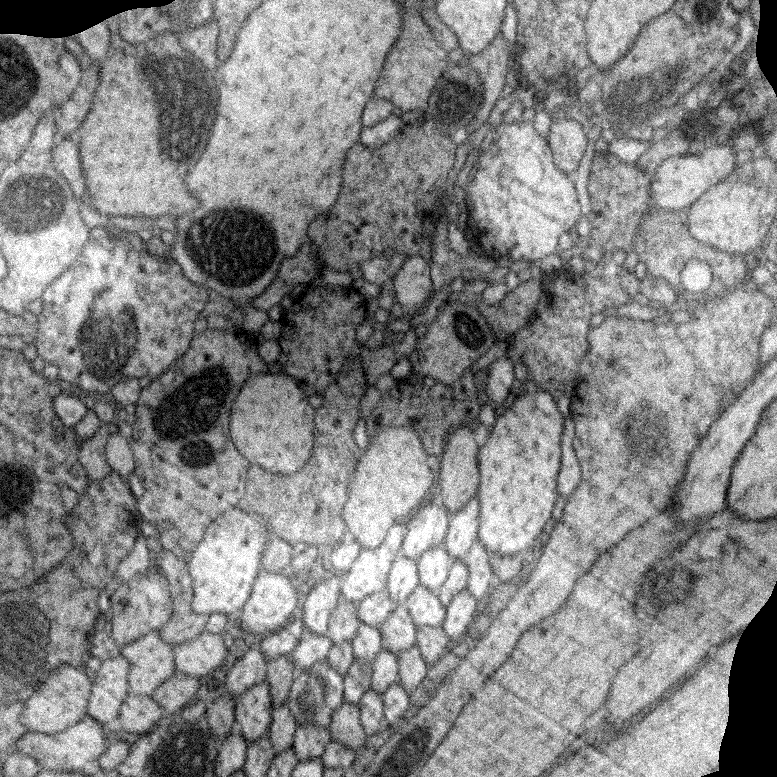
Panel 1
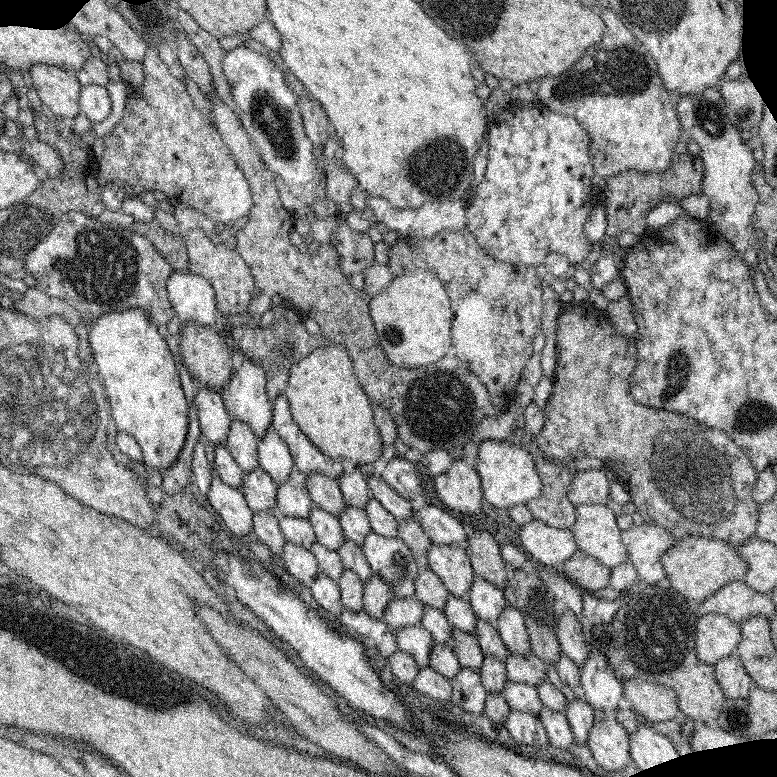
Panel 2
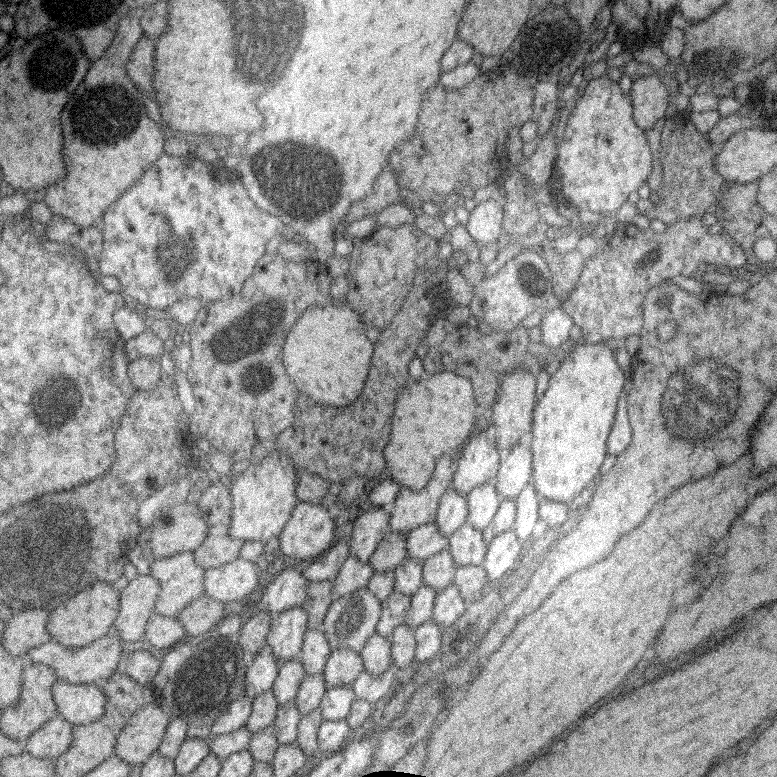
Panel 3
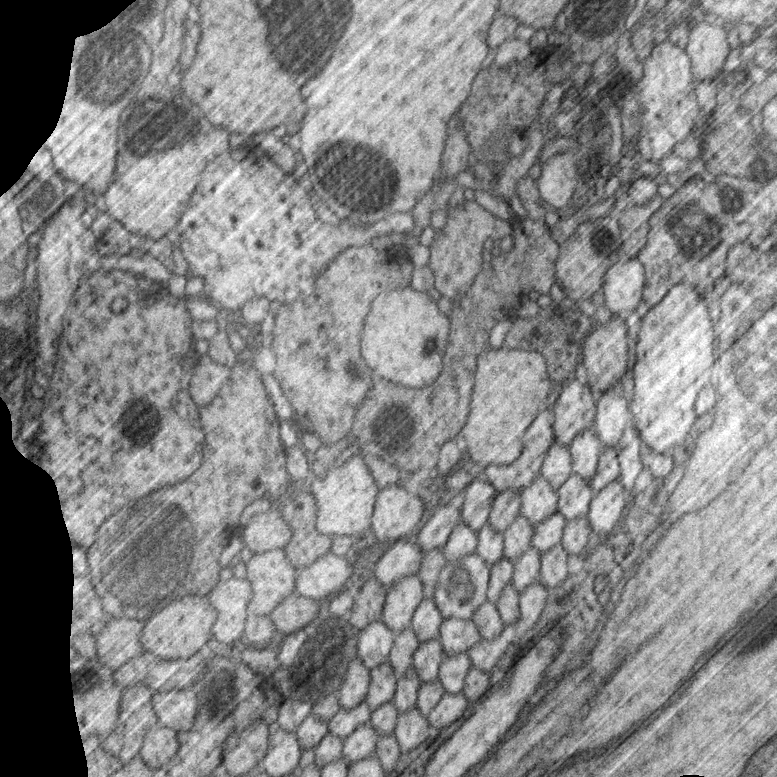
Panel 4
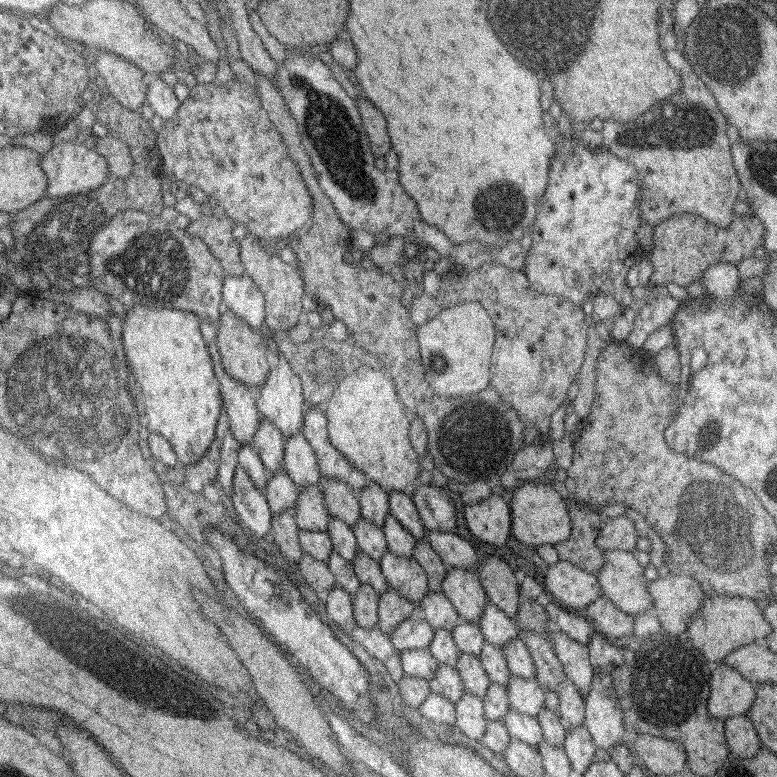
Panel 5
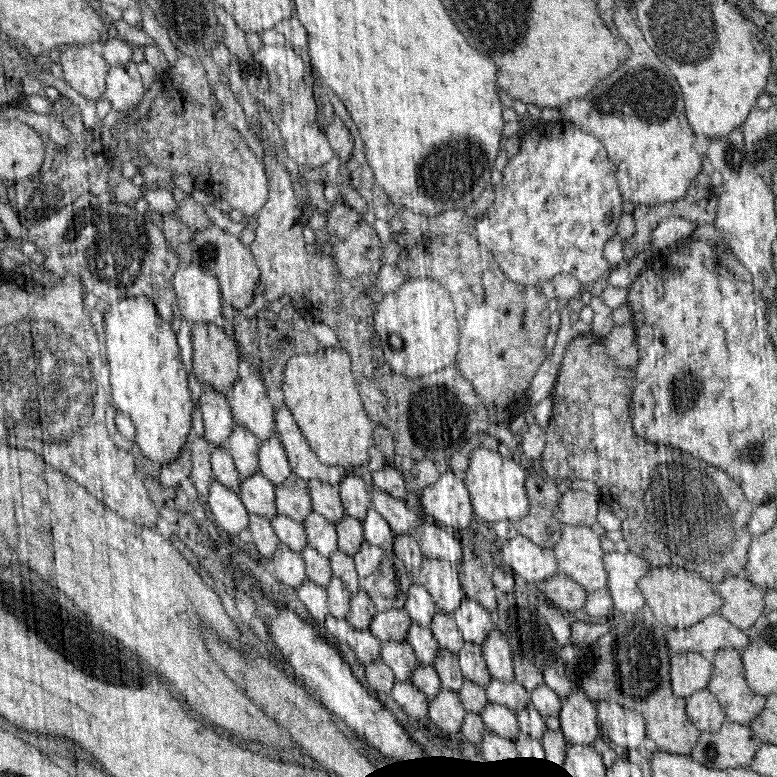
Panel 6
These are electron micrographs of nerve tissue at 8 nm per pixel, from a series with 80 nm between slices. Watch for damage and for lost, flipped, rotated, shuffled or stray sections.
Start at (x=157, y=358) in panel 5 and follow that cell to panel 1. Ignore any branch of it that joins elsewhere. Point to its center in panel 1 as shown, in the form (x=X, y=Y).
(x=517, y=488)

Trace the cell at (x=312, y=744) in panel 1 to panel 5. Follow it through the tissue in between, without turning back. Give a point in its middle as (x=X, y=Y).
(x=415, y=633)

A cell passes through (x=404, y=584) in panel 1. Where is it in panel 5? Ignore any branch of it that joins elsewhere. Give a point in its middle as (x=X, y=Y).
(x=300, y=460)

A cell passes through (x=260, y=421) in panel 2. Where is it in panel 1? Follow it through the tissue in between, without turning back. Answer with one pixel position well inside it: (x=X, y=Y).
(x=428, y=525)

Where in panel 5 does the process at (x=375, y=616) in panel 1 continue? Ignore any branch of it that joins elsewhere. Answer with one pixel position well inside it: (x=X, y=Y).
(x=311, y=513)

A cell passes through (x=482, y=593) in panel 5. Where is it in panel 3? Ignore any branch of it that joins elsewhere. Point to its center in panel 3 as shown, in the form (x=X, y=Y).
(x=285, y=637)

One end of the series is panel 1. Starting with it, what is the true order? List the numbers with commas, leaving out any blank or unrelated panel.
1, 3, 4, 6, 2, 5

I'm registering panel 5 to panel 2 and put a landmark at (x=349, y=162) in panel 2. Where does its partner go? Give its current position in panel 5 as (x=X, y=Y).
(x=408, y=187)

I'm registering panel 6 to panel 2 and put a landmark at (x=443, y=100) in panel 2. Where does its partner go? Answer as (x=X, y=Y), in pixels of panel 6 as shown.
(x=468, y=111)

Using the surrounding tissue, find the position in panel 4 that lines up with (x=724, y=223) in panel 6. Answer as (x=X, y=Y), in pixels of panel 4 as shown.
(x=87, y=264)

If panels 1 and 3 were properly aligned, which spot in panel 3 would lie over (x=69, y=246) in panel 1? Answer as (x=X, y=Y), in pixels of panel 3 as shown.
(x=143, y=160)

